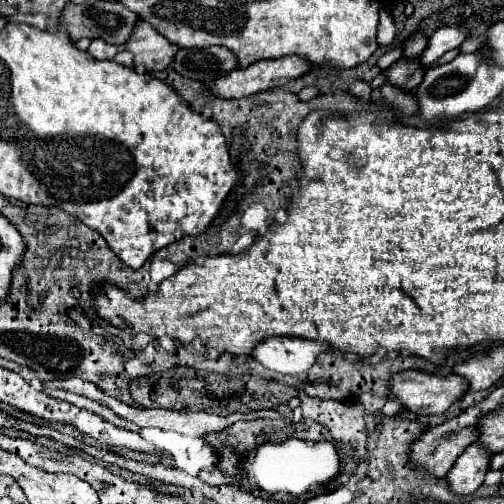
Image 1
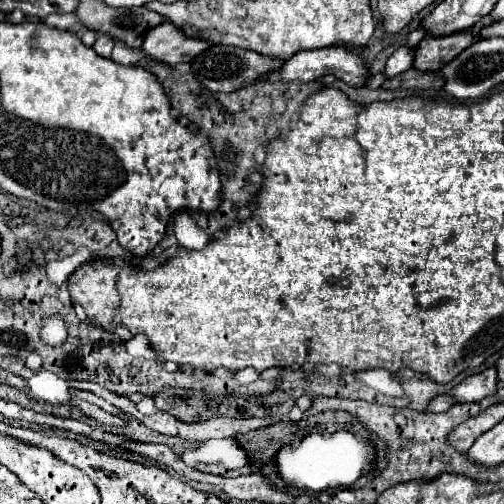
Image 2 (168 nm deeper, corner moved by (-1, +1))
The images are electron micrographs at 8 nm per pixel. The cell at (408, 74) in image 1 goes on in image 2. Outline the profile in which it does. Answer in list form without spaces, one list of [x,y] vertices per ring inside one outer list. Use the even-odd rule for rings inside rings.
[[[457,32],[451,36],[439,36],[439,38],[423,38],[415,50],[413,68],[415,70],[441,70],[447,62],[451,62],[455,56],[459,56],[467,46],[471,46],[475,38],[469,32]]]

